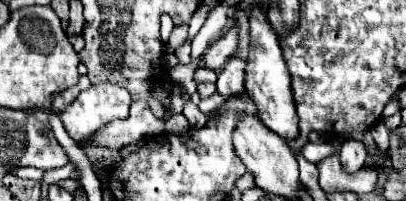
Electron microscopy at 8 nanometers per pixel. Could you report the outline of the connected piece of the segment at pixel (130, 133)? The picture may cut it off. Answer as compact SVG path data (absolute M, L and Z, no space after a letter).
M133 101L131 113L125 119L115 119L107 125L103 125L99 131L85 137L81 143L77 143L81 149L109 149L119 151L127 145L139 143L143 137L153 137L163 131L163 119L157 119L147 103Z

